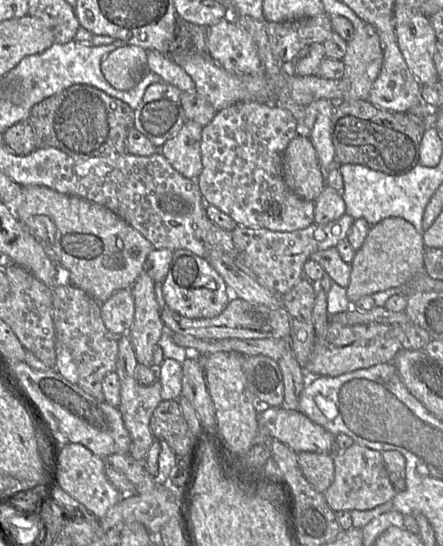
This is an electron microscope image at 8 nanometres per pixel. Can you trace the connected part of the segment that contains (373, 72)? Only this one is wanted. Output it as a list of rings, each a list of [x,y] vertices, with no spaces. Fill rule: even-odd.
[[[366,24],[365,28],[354,31],[342,61],[345,66],[342,78],[346,81],[346,96],[343,99],[368,101],[383,63],[380,38],[371,25]]]

